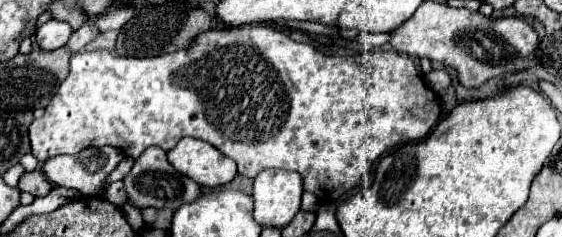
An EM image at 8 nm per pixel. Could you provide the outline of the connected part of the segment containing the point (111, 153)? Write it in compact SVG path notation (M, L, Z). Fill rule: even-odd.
M86 148L76 156L54 156L44 162L46 180L56 186L80 190L84 196L94 196L108 174L120 164L124 154L118 148Z

